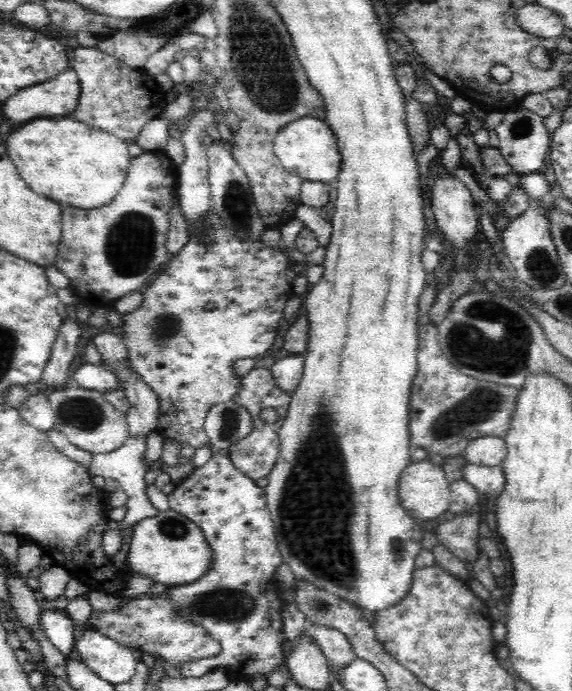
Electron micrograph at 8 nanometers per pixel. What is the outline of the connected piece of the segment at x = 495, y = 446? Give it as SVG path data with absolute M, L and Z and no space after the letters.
M486 435L476 440L471 440L462 454L470 464L478 466L501 465L507 455L505 439Z

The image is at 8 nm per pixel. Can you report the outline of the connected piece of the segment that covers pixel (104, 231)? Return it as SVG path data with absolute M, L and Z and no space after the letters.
M151 151L130 158L127 177L118 194L107 205L95 209L77 209L66 205L61 208L62 236L53 265L69 280L69 288L80 302L93 307L112 305L127 294L146 288L150 276L158 274L168 262L166 239L169 229L169 210L173 205L172 193L178 186L178 166L171 158L160 161Z

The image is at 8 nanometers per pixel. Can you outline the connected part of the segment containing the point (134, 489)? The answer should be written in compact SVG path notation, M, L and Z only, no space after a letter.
M128 435L124 444L113 450L102 454L92 453L92 466L90 466L90 474L92 477L98 478L100 481L114 480L118 484L118 488L124 490L128 495L128 500L124 506L127 511L122 521L114 522L108 525L108 529L125 529L133 526L136 522L144 520L144 518L152 518L159 513L158 508L152 505L149 495L146 494L147 483L144 476L149 470L145 462L144 452L146 452L146 435L132 436Z

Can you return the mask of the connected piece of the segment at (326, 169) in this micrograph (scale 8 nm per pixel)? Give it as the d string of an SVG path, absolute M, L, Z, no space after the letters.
M299 118L275 135L272 144L274 154L290 174L304 181L318 181L334 184L339 177L342 157L338 152L336 135L332 133L326 120L319 118Z

